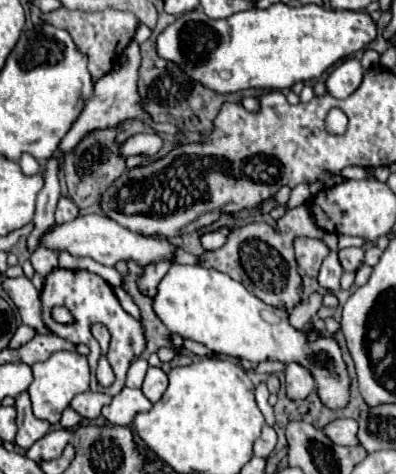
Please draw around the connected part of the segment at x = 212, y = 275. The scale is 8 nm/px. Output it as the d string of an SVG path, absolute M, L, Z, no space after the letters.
M174 264L162 278L152 304L156 316L174 334L196 340L216 354L236 356L252 364L266 360L278 360L284 364L298 362L312 374L316 392L326 408L338 410L350 402L352 378L336 338L320 334L316 340L308 340L308 330L294 328L288 322L286 310L264 304L224 272L202 266Z

